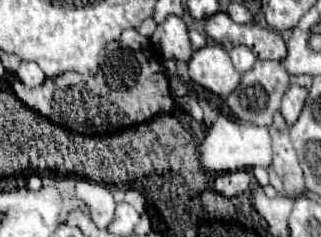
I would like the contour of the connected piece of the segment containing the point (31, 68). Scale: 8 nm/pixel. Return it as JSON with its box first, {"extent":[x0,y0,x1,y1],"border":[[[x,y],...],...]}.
{"extent":[16,61,46,87],"border":[[[22,61],[16,73],[18,73],[18,79],[28,87],[40,87],[46,81],[44,71],[34,61]]]}

